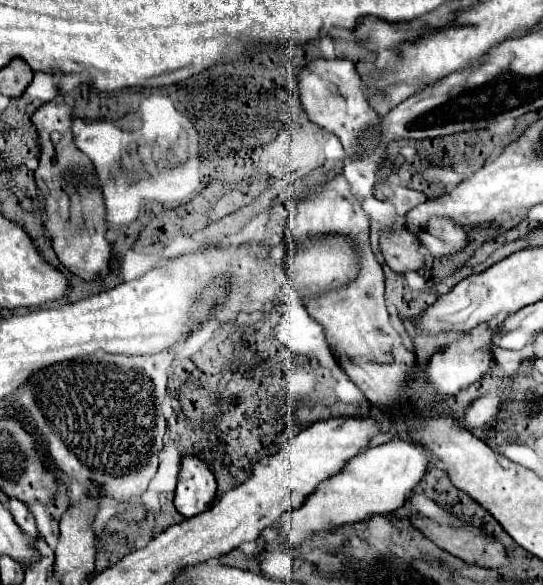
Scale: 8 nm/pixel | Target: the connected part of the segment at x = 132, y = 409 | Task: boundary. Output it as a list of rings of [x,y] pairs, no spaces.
[[[172,351],[140,357],[96,353],[82,361],[64,361],[40,369],[18,391],[18,403],[30,411],[56,469],[64,471],[68,477],[76,477],[90,495],[102,493],[106,499],[120,499],[124,503],[122,515],[130,523],[138,523],[146,517],[140,495],[158,469],[158,453],[162,451],[162,439],[166,433],[166,419],[158,407],[158,399],[166,393],[170,365]]]

